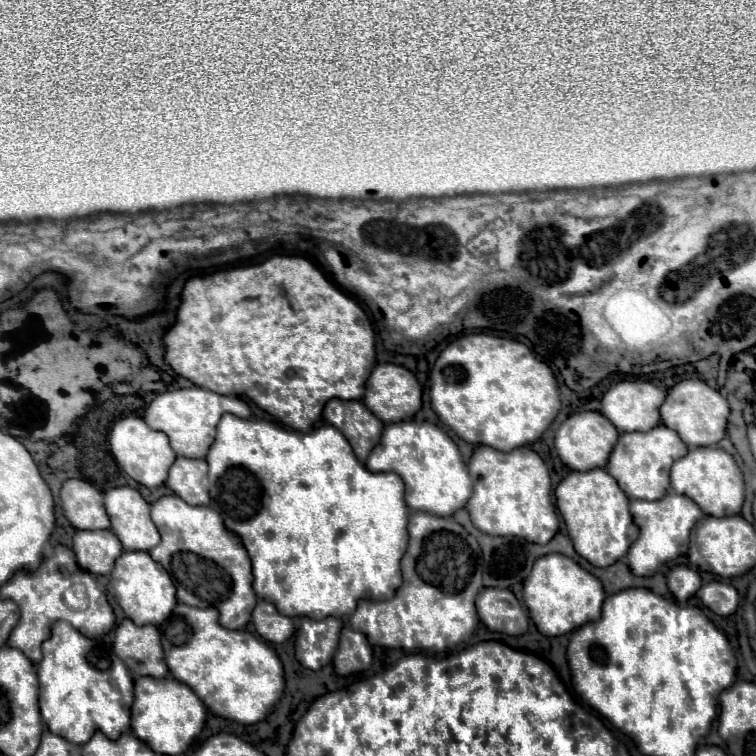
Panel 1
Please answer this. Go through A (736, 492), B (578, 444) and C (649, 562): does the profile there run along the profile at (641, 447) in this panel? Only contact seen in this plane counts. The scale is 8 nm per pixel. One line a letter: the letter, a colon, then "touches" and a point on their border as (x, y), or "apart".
A: touches (671, 466)
B: touches (611, 450)
C: touches (648, 499)

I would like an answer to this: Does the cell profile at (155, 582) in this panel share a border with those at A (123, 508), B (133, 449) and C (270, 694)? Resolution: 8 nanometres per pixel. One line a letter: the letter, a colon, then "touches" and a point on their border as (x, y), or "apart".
A: touches (136, 550)
B: apart
C: touches (168, 615)

